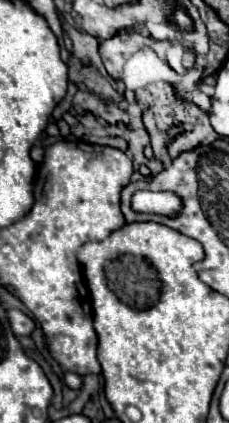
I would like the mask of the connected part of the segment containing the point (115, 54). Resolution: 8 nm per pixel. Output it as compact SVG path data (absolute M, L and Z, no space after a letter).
M122 31L120 35L112 37L112 39L106 39L100 43L100 55L102 55L102 61L104 61L104 67L106 71L112 75L112 77L120 77L122 75L122 67L124 67L124 61L134 53L138 51L142 45L150 45L154 47L154 51L158 53L160 59L166 61L166 49L174 43L174 41L156 41L152 37L144 37L136 31Z

